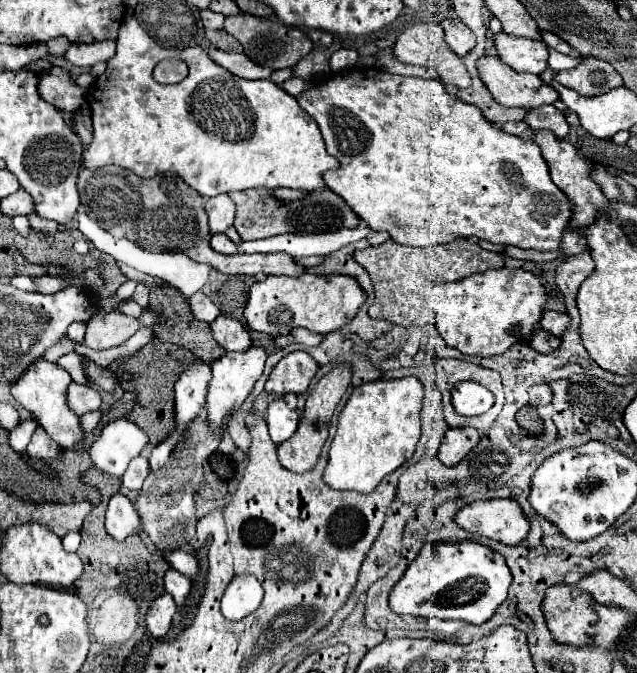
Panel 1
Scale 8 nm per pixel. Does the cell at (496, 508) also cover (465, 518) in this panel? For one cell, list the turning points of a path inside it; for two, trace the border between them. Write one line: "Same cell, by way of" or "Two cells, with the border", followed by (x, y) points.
Same cell, by way of (479, 510)

